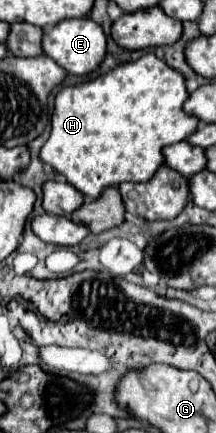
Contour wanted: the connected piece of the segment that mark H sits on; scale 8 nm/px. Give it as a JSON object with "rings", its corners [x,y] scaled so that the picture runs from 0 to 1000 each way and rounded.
{"rings":[[[671,122],[662,132],[644,132],[644,136],[616,141],[616,145],[606,145],[606,141],[597,141],[597,145],[569,145],[569,150],[551,150],[551,155],[514,159],[505,169],[458,173],[458,178],[431,182],[431,187],[394,187],[394,192],[366,192],[366,196],[301,196],[301,201],[282,201],[282,210],[255,219],[245,266],[236,266],[236,312],[227,312],[227,321],[208,326],[208,335],[190,339],[190,349],[181,349],[181,367],[190,367],[199,376],[236,381],[264,400],[301,404],[310,418],[319,418],[347,436],[366,436],[394,455],[412,455],[412,460],[449,460],[449,455],[477,446],[477,432],[505,432],[505,427],[551,427],[551,423],[569,423],[569,418],[681,418],[681,413],[699,413],[708,395],[727,395],[736,381],[755,376],[755,353],[745,353],[745,344],[755,344],[764,335],[856,326],[866,312],[884,312],[884,303],[903,303],[903,293],[912,293],[912,284],[921,284],[912,270],[884,270],[884,266],[847,261],[847,238],[856,238],[866,224],[875,224],[875,215],[866,215],[866,206],[856,206],[856,182],[847,182],[847,173],[819,169],[810,159],[792,159],[764,141],[745,141],[745,136],[718,132],[708,122]]]}

